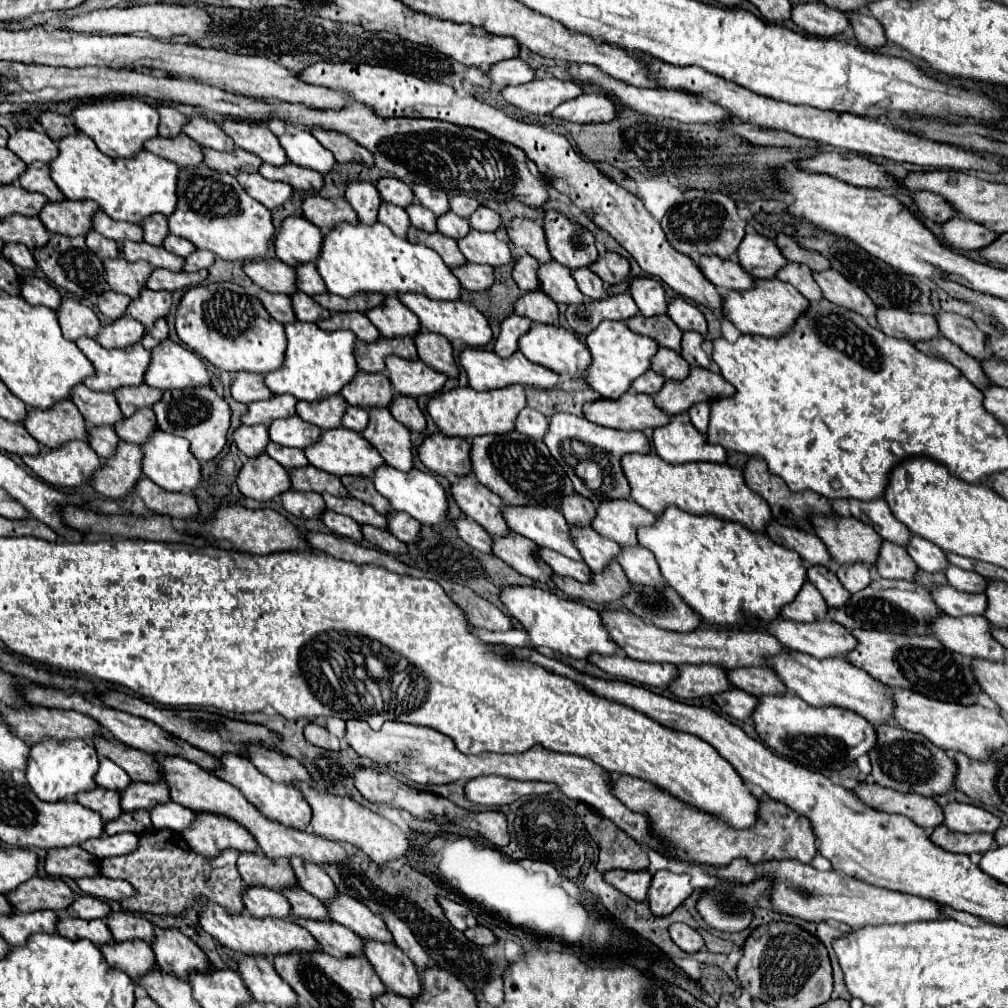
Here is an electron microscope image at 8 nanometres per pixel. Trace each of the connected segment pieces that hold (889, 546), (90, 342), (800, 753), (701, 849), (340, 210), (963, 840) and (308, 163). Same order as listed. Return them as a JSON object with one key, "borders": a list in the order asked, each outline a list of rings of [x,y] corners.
{"borders":[[[[886,540],[880,546],[878,562],[874,564],[874,568],[882,578],[892,578],[892,580],[914,580],[914,574],[918,570],[906,548]]],[[[78,338],[78,348],[92,362],[94,372],[84,384],[90,390],[112,392],[120,386],[138,386],[144,382],[144,372],[150,364],[150,352],[138,342],[126,348],[102,348],[94,338]]],[[[792,692],[782,696],[758,696],[758,710],[752,714],[754,730],[778,756],[794,758],[810,770],[842,770],[874,746],[874,726],[860,714],[838,706],[810,706]]],[[[618,776],[614,782],[614,794],[630,808],[650,816],[654,834],[664,838],[664,844],[672,850],[678,860],[702,862],[712,866],[726,866],[734,858],[746,858],[750,862],[762,860],[800,860],[808,864],[816,856],[816,836],[808,818],[794,814],[786,804],[778,800],[762,800],[760,802],[760,818],[754,830],[734,830],[726,826],[726,822],[718,822],[718,818],[710,818],[710,814],[702,814],[702,810],[694,810],[694,806],[682,806],[670,794],[662,794],[658,786],[650,786],[650,782],[642,782],[642,778]]],[[[320,194],[306,196],[302,200],[304,216],[322,230],[330,230],[338,222],[358,222],[356,212],[344,198],[322,198]]],[[[944,824],[934,828],[930,838],[932,838],[932,842],[936,846],[946,848],[948,852],[960,852],[960,854],[972,854],[972,852],[984,854],[986,850],[990,850],[990,846],[994,842],[992,834],[978,834],[978,832],[962,834],[962,832],[952,832]]],[[[286,126],[284,134],[278,138],[290,162],[316,170],[320,174],[332,170],[336,158],[316,142],[316,138],[302,126]]]]}

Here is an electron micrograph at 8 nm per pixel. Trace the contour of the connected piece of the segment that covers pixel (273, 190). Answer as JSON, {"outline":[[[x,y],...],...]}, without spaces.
{"outline":[[[240,172],[236,176],[236,180],[240,182],[240,186],[254,198],[258,200],[260,204],[264,204],[268,210],[276,208],[276,206],[282,206],[290,194],[292,194],[292,188],[286,184],[286,182],[272,182],[272,180],[266,180],[262,178],[258,172],[256,174],[248,174],[248,172]]]}

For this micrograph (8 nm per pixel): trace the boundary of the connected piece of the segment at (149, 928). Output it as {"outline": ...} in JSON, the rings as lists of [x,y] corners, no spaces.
{"outline":[[[118,910],[106,916],[106,926],[110,926],[114,940],[118,942],[130,940],[130,938],[140,938],[140,940],[154,938],[154,926],[142,914]]]}

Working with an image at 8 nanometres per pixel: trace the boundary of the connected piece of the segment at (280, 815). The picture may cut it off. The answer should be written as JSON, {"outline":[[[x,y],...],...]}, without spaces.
{"outline":[[[222,754],[222,758],[218,758],[222,762],[222,766],[218,766],[218,770],[212,770],[214,776],[222,778],[224,782],[236,786],[242,790],[242,794],[264,814],[268,816],[270,820],[276,820],[284,826],[290,826],[290,828],[296,828],[296,830],[306,830],[306,826],[310,824],[310,818],[312,818],[312,810],[308,806],[308,802],[304,800],[304,796],[300,794],[298,788],[294,786],[282,786],[278,782],[272,782],[270,778],[266,778],[266,774],[258,772],[254,768],[254,764],[244,758],[244,756],[238,756],[238,754]]]}

